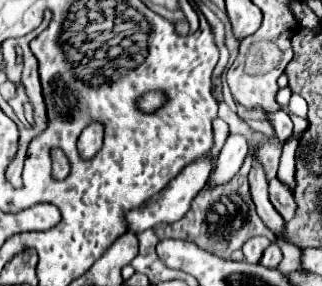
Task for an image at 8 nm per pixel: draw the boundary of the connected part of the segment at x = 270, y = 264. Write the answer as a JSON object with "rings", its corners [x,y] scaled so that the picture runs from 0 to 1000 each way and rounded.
{"rings":[[[848,846],[823,881],[817,881],[817,902],[804,909],[823,937],[860,937],[860,923],[873,916],[873,874],[866,874],[866,860]]]}

